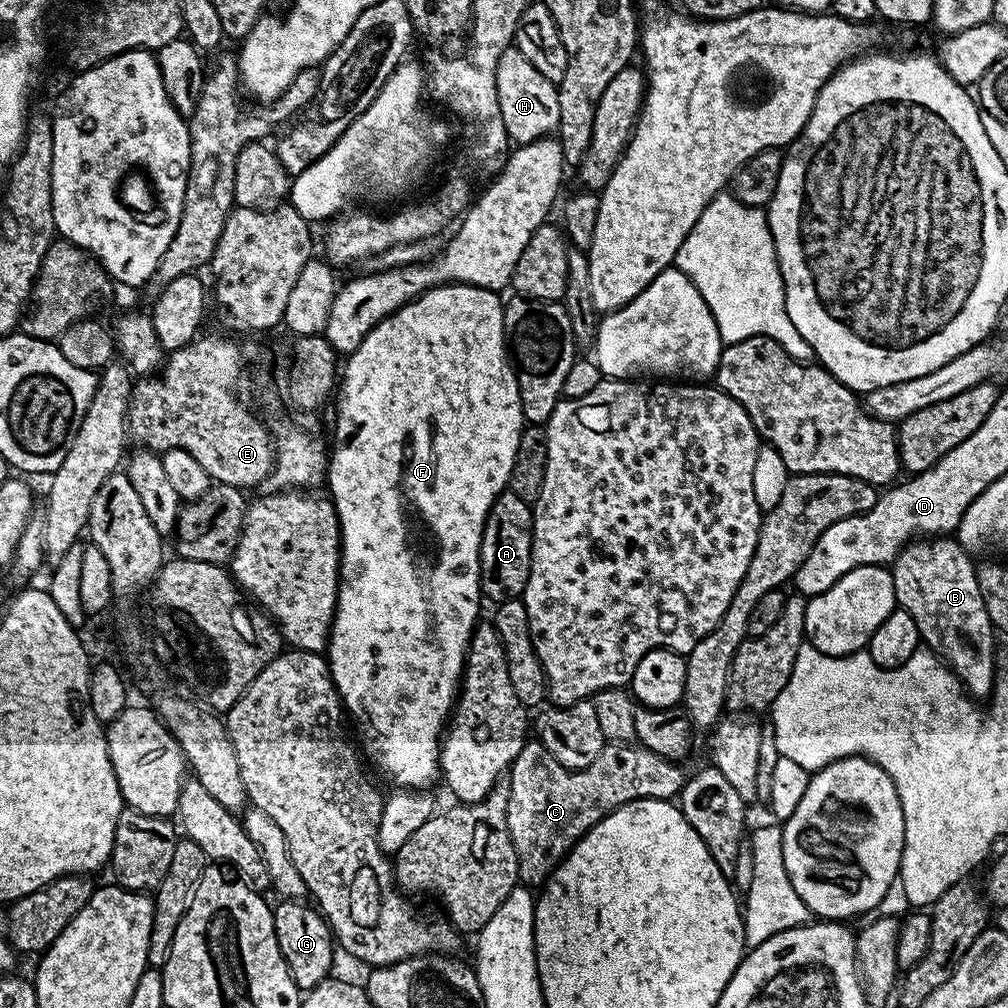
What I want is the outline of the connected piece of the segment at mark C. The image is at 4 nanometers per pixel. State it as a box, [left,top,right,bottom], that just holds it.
[506,738,686,886]

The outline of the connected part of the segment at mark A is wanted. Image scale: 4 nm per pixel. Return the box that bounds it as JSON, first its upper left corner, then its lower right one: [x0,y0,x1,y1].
[480,490,533,605]

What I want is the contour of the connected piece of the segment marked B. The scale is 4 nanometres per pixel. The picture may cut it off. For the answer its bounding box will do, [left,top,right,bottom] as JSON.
[890,538,998,698]

